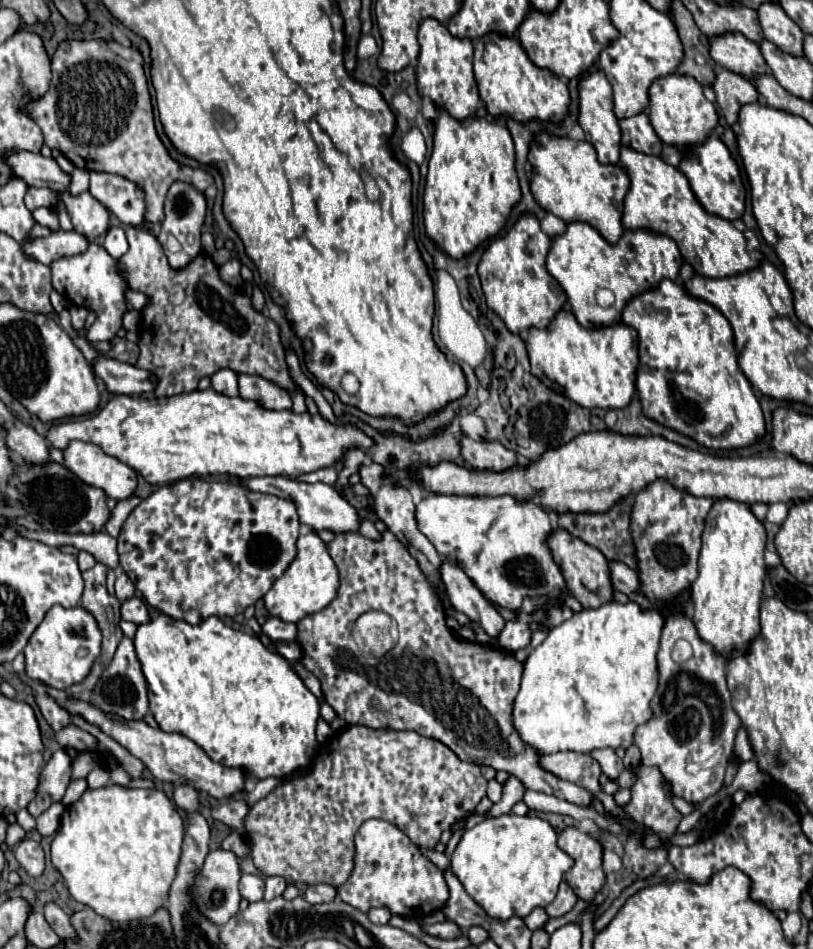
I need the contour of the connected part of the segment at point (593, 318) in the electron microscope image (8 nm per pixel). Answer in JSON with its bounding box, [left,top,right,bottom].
[547,221,683,327]

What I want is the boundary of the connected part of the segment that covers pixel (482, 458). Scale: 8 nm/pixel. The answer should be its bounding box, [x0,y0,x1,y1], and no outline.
[461,437,519,471]

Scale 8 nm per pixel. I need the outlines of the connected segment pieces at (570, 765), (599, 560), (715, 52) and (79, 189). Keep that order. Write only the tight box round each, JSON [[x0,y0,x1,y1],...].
[[539,751,631,821],[549,529,613,609],[709,31,767,79],[69,169,89,195]]

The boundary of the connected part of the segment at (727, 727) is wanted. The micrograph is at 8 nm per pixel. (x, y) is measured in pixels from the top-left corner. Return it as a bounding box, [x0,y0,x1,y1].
[633,615,741,805]

